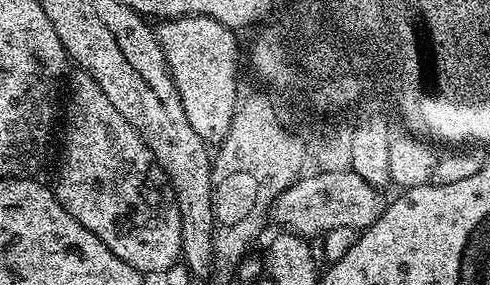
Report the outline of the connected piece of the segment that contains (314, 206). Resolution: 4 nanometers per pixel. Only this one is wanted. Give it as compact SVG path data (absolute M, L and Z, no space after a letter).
M353 171L321 173L298 178L273 202L271 219L282 223L286 232L302 237L324 236L326 232L349 226L360 233L380 217L383 210L382 192L372 187Z

